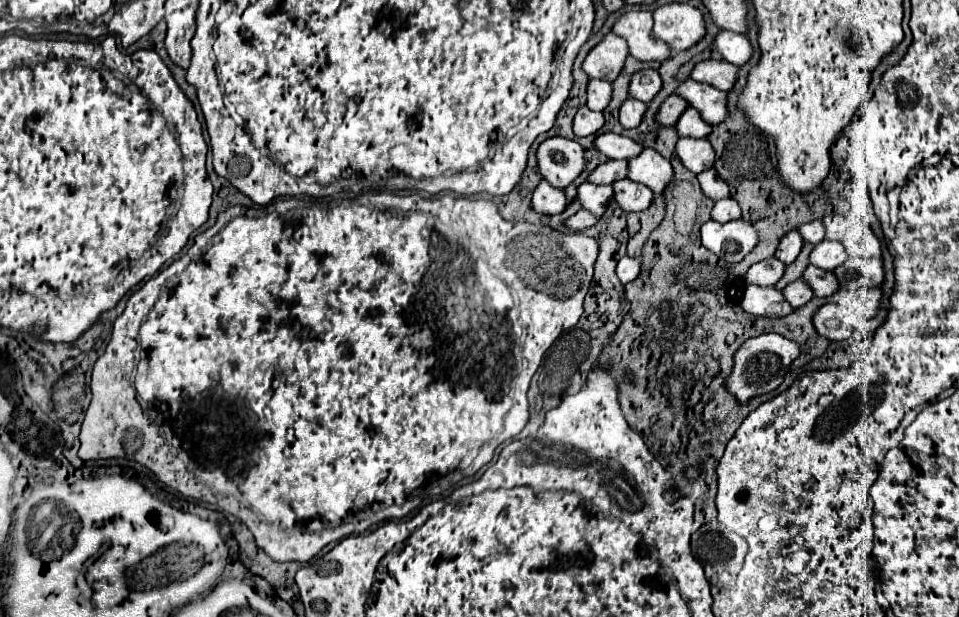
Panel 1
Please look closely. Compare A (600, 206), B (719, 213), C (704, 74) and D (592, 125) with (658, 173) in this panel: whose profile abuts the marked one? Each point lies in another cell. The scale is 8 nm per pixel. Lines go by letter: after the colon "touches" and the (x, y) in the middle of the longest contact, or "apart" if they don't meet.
A: apart
B: apart
C: apart
D: apart

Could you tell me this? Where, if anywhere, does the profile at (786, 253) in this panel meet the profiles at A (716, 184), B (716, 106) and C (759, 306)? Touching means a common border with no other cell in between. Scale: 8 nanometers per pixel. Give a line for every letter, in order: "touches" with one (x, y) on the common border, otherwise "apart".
A: apart
B: apart
C: apart

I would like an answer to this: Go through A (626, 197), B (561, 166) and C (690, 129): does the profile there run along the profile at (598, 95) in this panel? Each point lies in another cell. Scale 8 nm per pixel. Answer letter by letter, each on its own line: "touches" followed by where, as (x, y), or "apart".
A: apart
B: apart
C: apart

